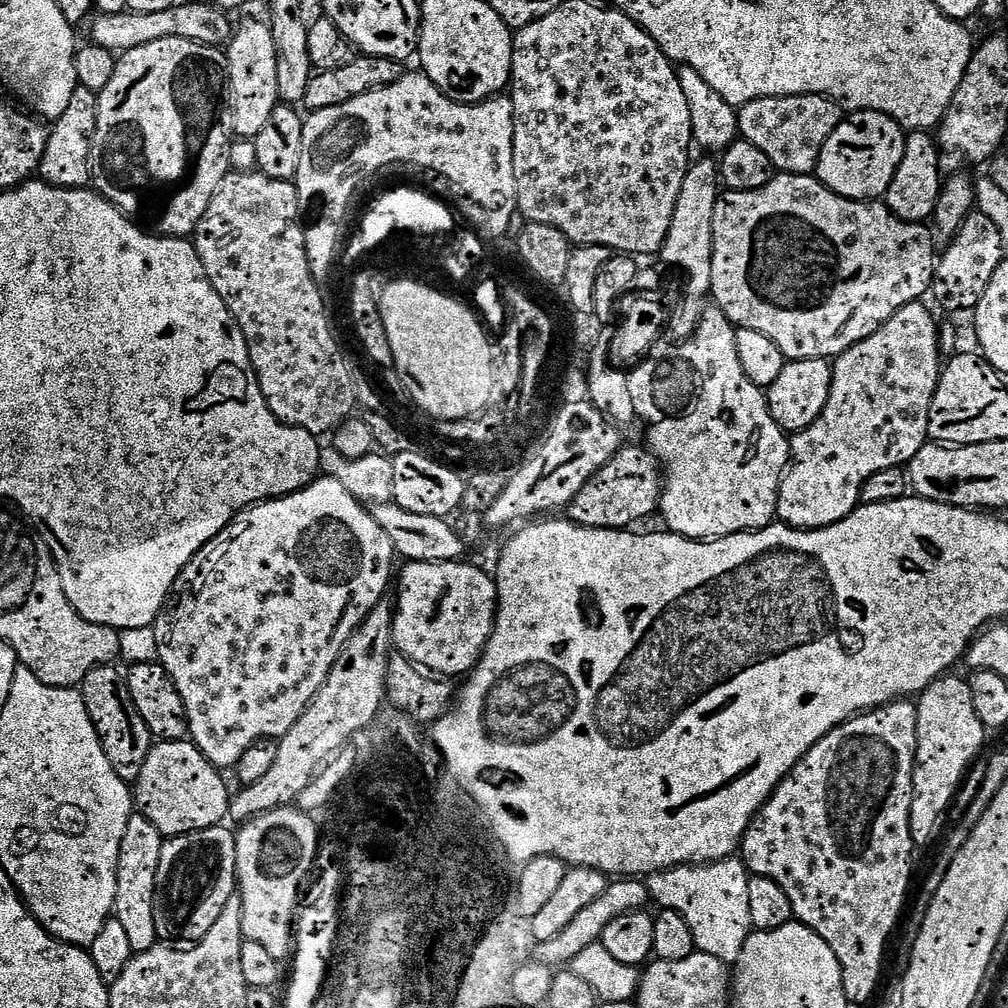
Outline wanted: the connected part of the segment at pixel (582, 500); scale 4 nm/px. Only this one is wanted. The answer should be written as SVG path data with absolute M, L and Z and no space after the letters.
M624 446L580 490L566 508L566 514L584 528L626 530L659 509L662 488L662 470L657 458L645 447Z

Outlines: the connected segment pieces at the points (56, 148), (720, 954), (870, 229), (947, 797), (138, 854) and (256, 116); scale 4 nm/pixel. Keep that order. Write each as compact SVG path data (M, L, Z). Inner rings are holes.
M77 86L70 94L70 106L51 125L46 154L38 173L39 179L59 188L87 188L92 183L92 139L98 122L98 92Z
M729 858L714 864L657 872L647 881L647 888L651 899L657 900L661 909L669 908L686 918L686 926L690 926L690 934L694 934L697 952L705 952L732 966L738 954L742 954L746 938L754 931L750 922L749 879L750 873L743 859Z
M778 174L766 186L762 186L762 190L725 191L719 197L717 206L714 207L711 276L730 276L730 262L784 262L780 266L774 266L774 270L768 270L768 266L764 266L764 272L774 272L778 276L778 270L780 270L780 280L782 280L780 284L782 284L784 292L788 292L792 288L790 280L794 280L794 284L796 284L796 330L822 330L826 334L826 360L831 361L833 358L842 355L846 350L850 350L850 346L870 338L870 334L877 332L890 317L898 314L898 310L902 310L902 306L923 301L929 295L932 279L936 273L938 247L936 248L935 242L932 241L934 232L927 223L898 218L884 202L880 202L880 204L864 203L863 199L850 200L847 196L840 196L836 192L831 192L825 184L816 179L815 175L789 176Z
M955 676L936 680L919 695L916 702L916 769L912 779L912 805L910 806L910 834L917 849L932 844L944 828L948 807L956 796L960 779L976 760L984 744L986 729L974 710L969 683Z
M134 814L126 822L126 834L122 834L122 846L116 871L116 906L114 919L122 922L126 939L133 953L146 952L158 944L154 930L154 902L156 901L156 879L158 862L162 858L162 846L166 837L150 822L150 818Z
M263 19L257 24L248 24L244 32L233 31L231 40L226 45L228 58L228 92L234 110L234 133L240 138L255 138L258 130L266 126L270 114L274 114L276 105L281 103L278 92L278 54L275 50L275 42L272 30Z

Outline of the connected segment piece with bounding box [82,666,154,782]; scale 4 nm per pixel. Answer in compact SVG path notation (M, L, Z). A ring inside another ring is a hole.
M109 666L90 670L82 685L82 695L90 714L90 722L94 722L94 730L102 742L102 750L106 758L110 758L110 766L114 766L114 774L118 774L118 778L134 782L138 774L142 774L142 765L146 762L146 754L150 754L154 737L146 722L142 722L142 714L138 714L134 698L130 698L125 673L118 669L119 667Z

